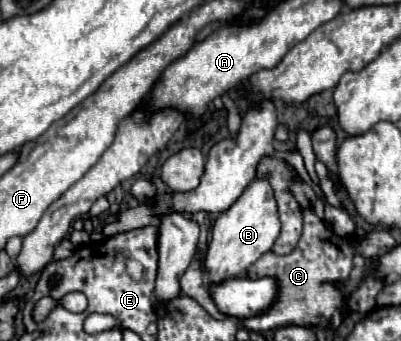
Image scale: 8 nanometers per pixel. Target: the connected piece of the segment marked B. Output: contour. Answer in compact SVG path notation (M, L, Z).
M256 176L246 186L242 196L226 212L222 212L212 226L212 242L208 246L204 262L210 282L222 282L226 278L244 274L248 266L252 266L258 258L262 258L266 252L272 250L278 234L280 234L280 216L276 198L272 194L272 186L268 178Z

